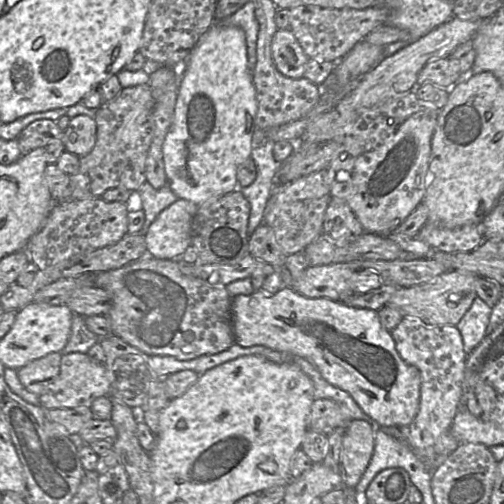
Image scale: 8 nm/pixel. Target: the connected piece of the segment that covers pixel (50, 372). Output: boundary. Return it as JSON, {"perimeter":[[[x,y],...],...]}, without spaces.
{"perimeter":[[[53,352],[31,361],[17,370],[19,381],[28,391],[40,396],[58,376],[61,358],[60,352]]]}

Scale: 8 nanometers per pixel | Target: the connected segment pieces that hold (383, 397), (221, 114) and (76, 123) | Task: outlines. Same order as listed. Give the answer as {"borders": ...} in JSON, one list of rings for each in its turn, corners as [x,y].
{"borders":[[[[289,287],[275,294],[263,290],[232,298],[231,321],[235,343],[244,348],[264,346],[307,359],[331,385],[346,391],[365,414],[382,427],[407,428],[419,410],[421,375],[398,354],[395,341],[380,323],[377,311],[355,308],[327,298],[307,298]]],[[[215,21],[189,51],[179,70],[181,77],[174,117],[162,146],[164,168],[167,185],[178,199],[200,206],[235,191],[238,188],[238,169],[251,156],[258,106],[252,71],[248,67],[244,31]]],[[[77,115],[71,118],[64,131],[63,144],[67,152],[83,157],[92,151],[96,138],[96,121],[86,115]]]]}

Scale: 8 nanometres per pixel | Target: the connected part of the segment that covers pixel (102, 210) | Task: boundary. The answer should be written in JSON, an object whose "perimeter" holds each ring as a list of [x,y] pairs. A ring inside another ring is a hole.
{"perimeter":[[[101,197],[56,203],[25,251],[39,270],[45,270],[75,255],[112,246],[128,234],[128,213],[125,203],[107,202]]]}

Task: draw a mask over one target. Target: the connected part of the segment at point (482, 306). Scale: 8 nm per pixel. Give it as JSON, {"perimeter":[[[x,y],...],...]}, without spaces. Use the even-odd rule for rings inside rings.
{"perimeter":[[[476,297],[469,310],[456,325],[463,339],[466,357],[486,337],[491,312],[492,307],[484,300]]]}

